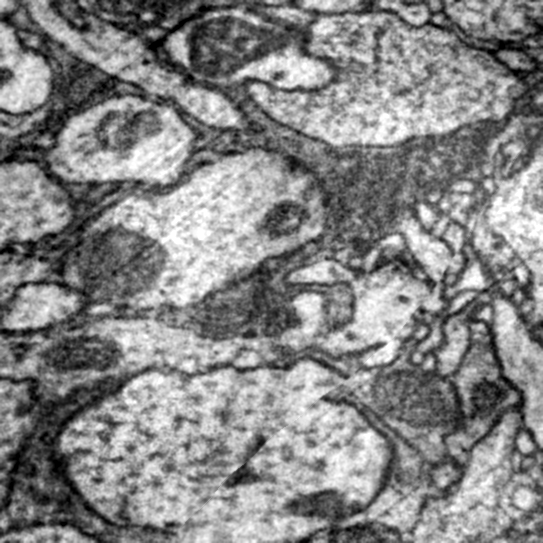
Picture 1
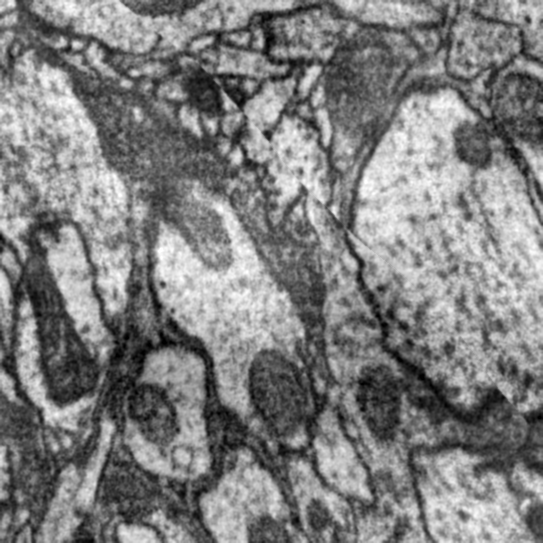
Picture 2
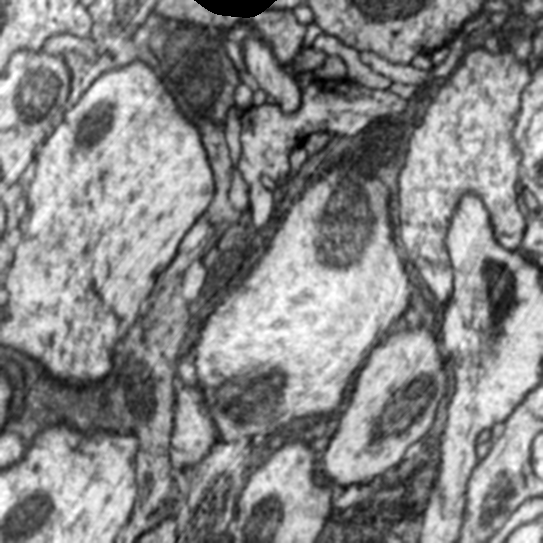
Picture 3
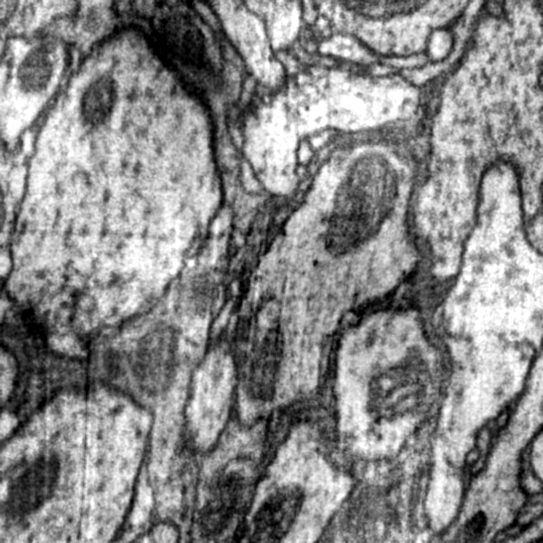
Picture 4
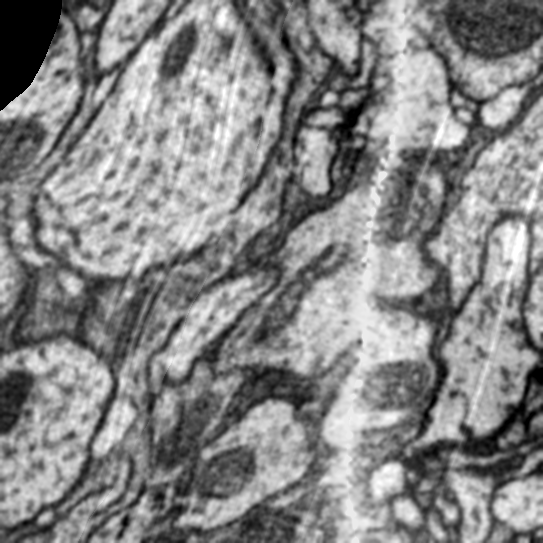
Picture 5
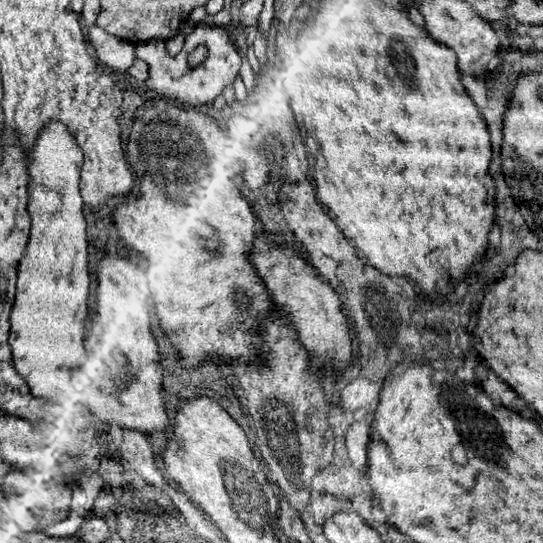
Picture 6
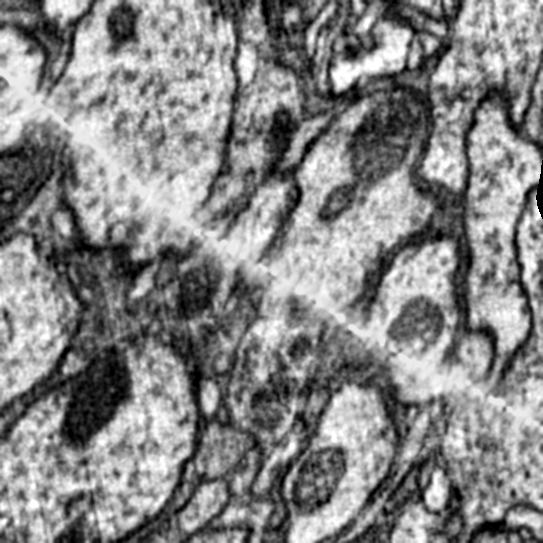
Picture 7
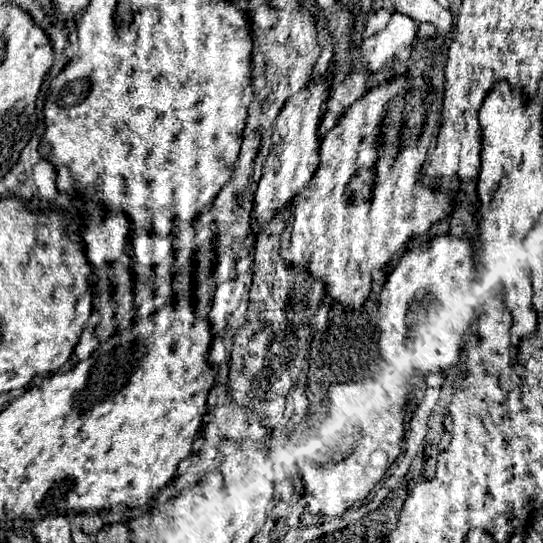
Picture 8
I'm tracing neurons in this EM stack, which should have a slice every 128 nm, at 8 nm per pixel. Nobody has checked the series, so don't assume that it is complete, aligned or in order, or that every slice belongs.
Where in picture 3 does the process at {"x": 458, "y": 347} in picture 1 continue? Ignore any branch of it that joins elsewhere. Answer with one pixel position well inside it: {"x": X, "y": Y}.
{"x": 309, "y": 60}

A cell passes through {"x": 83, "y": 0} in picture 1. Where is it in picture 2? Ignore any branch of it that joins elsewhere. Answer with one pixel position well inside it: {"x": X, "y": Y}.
{"x": 22, "y": 542}

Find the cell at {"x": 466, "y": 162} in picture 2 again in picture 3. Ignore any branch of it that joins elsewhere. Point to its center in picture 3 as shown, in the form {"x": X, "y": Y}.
{"x": 122, "y": 186}

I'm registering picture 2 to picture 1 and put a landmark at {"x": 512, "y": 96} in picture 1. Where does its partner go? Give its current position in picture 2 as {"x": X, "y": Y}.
{"x": 38, "y": 74}

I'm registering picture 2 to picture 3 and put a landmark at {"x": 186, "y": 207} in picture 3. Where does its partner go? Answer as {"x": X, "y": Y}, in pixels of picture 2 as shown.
{"x": 364, "y": 221}

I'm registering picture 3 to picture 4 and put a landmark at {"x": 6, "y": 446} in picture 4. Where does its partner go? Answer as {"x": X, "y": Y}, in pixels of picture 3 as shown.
{"x": 22, "y": 452}

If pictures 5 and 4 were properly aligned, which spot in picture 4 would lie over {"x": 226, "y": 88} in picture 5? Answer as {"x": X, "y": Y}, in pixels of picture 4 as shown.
{"x": 168, "y": 95}

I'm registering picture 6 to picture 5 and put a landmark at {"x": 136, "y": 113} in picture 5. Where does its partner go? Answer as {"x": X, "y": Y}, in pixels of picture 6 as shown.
{"x": 452, "y": 151}

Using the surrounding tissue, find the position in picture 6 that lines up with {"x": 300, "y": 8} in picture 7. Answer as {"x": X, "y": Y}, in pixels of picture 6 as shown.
{"x": 240, "y": 7}

